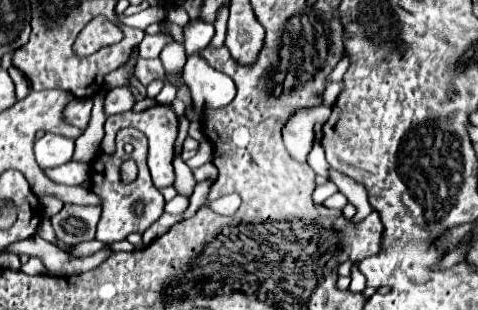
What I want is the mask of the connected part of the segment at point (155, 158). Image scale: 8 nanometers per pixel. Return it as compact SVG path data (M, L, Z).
M153 105L151 109L145 109L141 113L131 113L131 111L125 111L125 113L119 113L115 117L107 117L107 121L104 124L105 135L101 142L101 150L111 155L115 151L115 135L119 129L125 129L125 127L135 127L139 129L147 141L149 141L149 155L147 155L147 165L149 165L149 171L151 171L151 179L155 183L155 187L169 187L175 179L173 175L173 143L175 143L175 137L177 137L177 117L173 113L173 109L169 105Z

